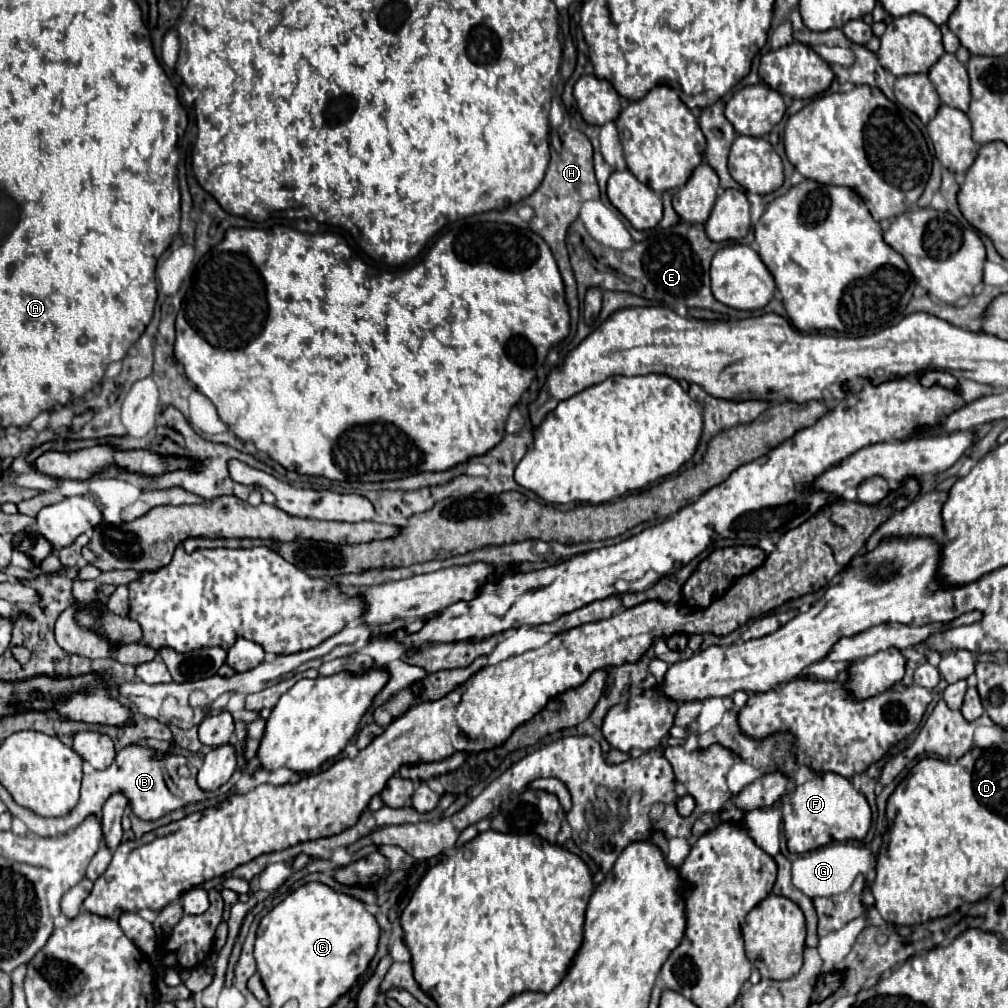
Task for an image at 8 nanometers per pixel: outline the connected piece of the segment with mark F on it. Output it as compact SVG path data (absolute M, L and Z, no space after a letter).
M823 773L803 785L797 785L791 795L783 799L781 811L791 853L815 851L831 841L863 839L871 827L871 809L865 795L859 793L849 779L837 773Z

